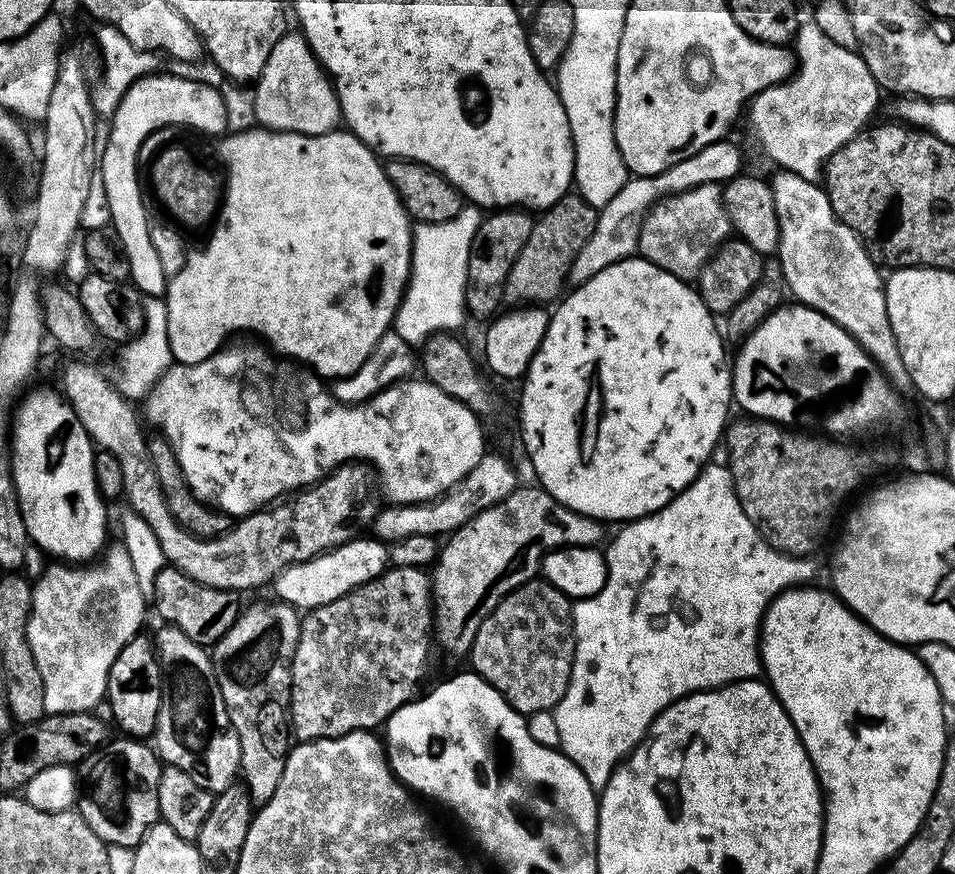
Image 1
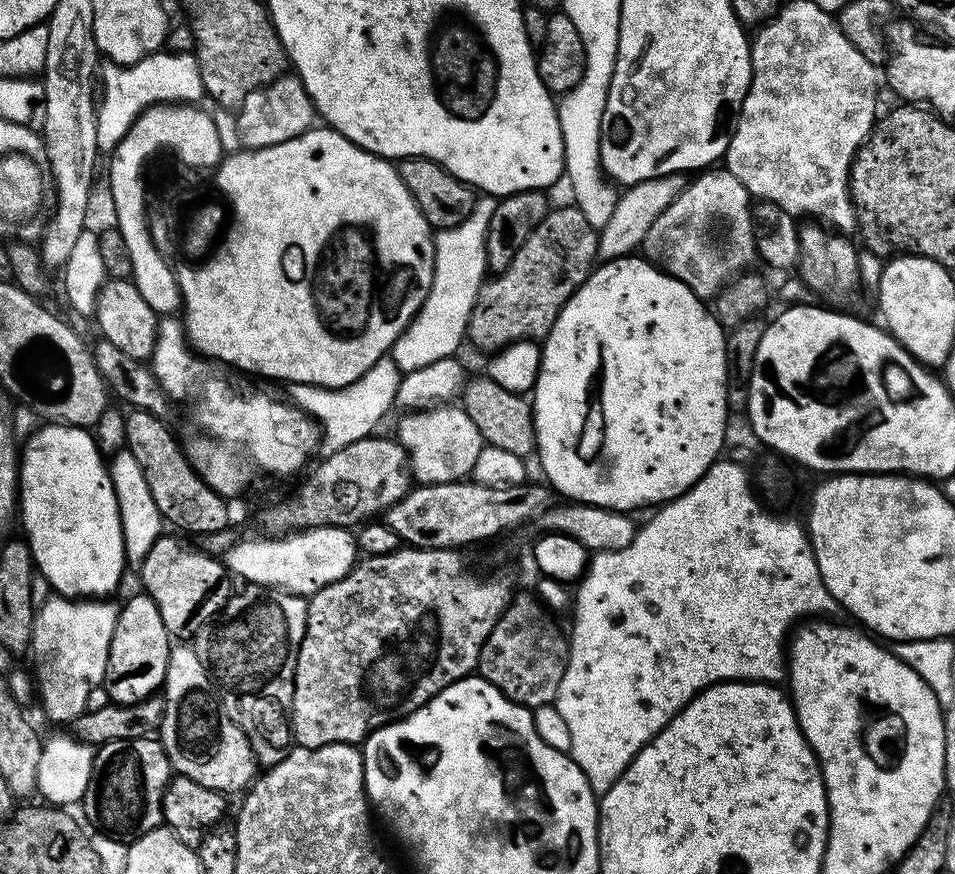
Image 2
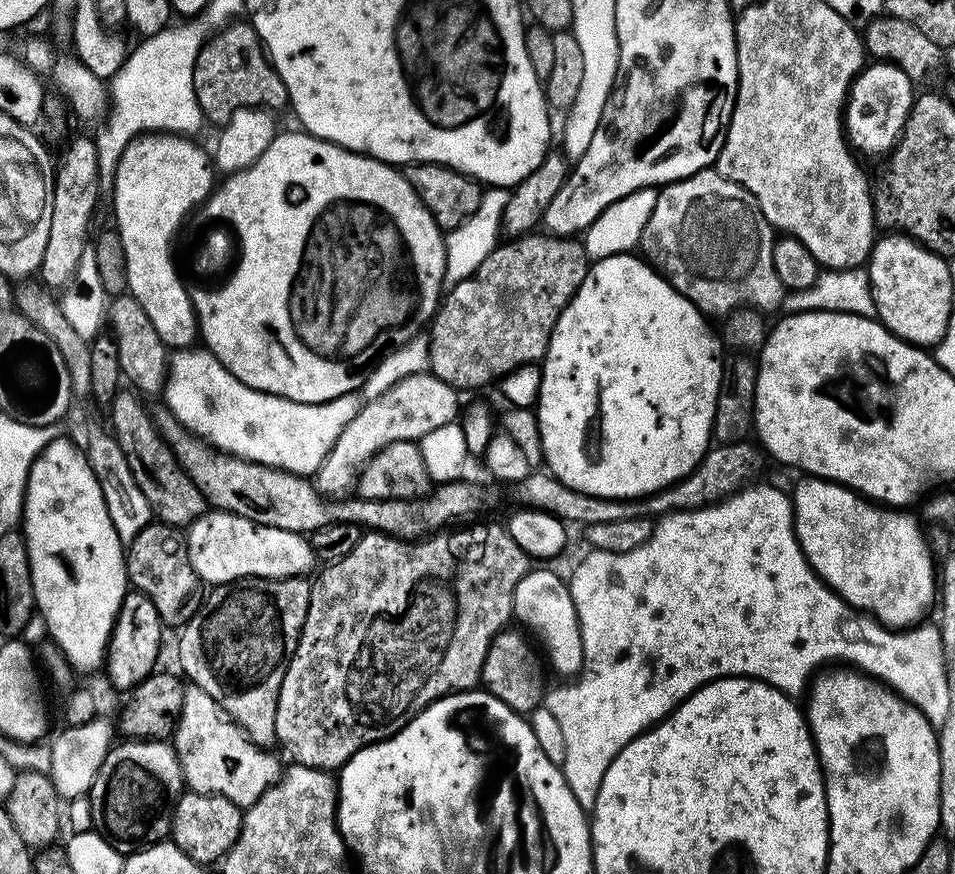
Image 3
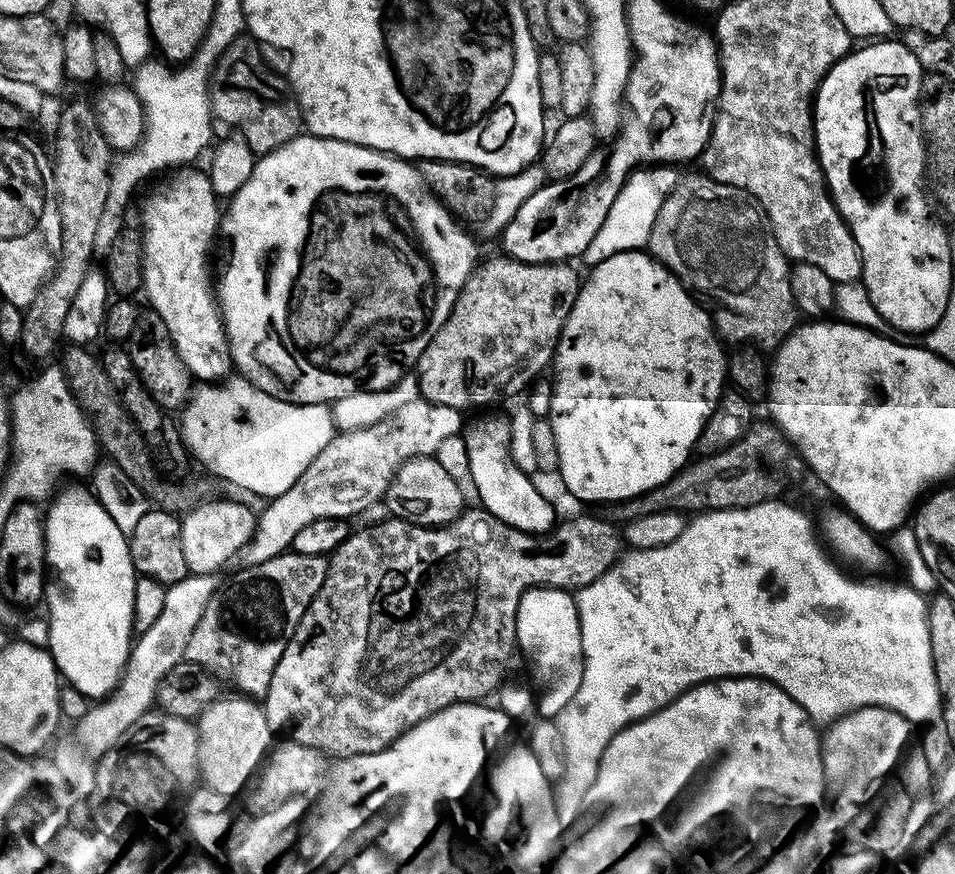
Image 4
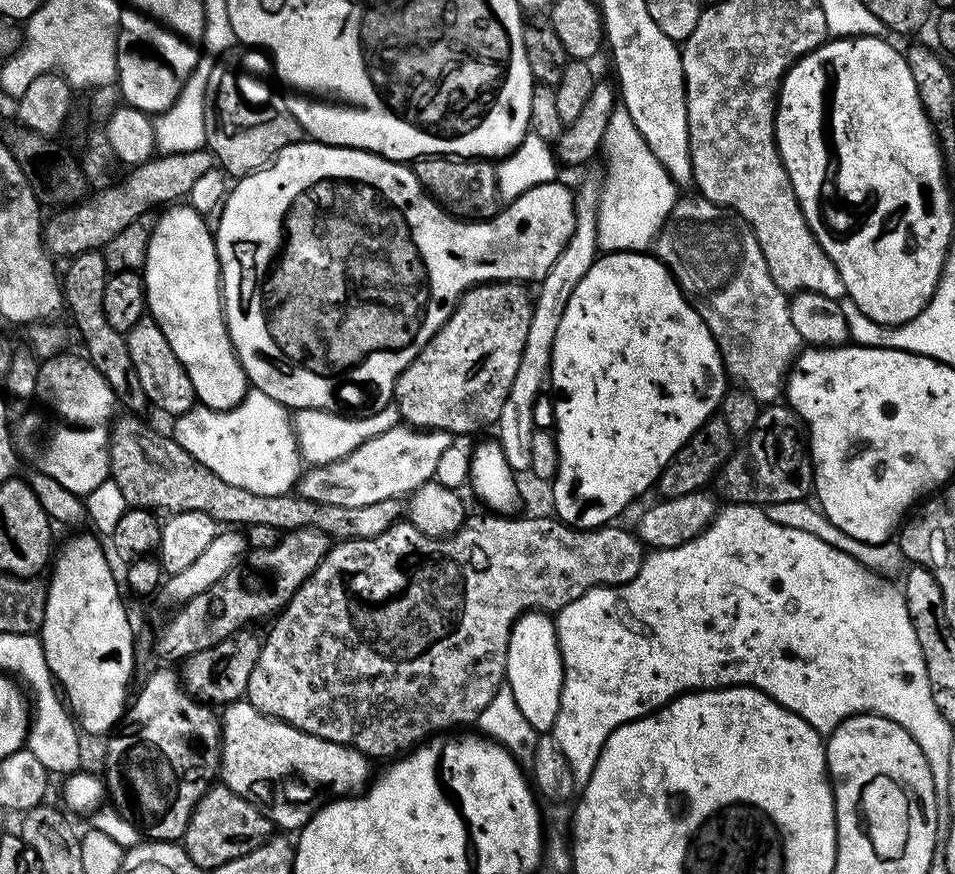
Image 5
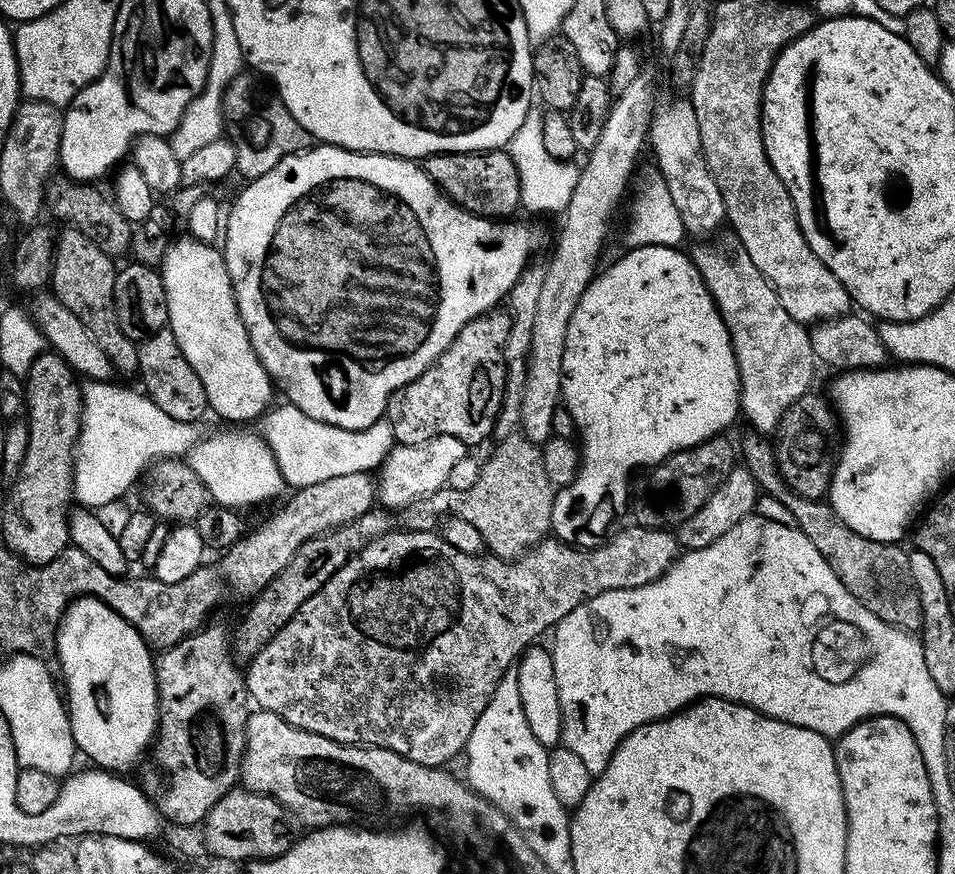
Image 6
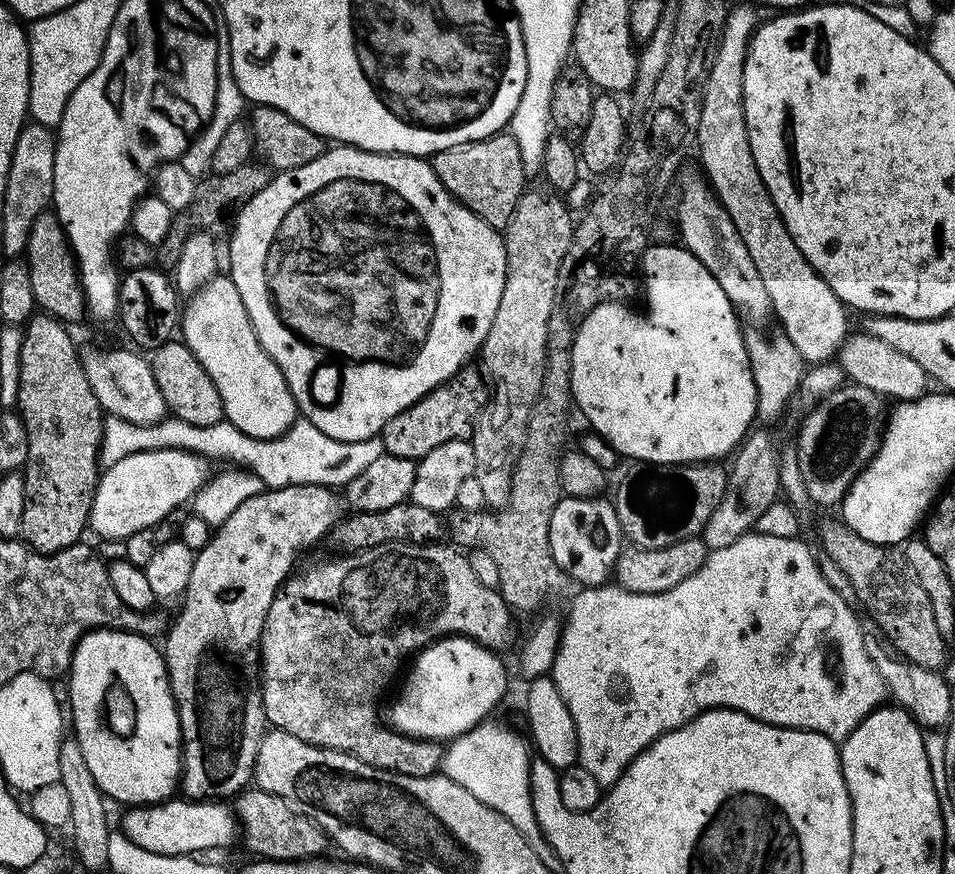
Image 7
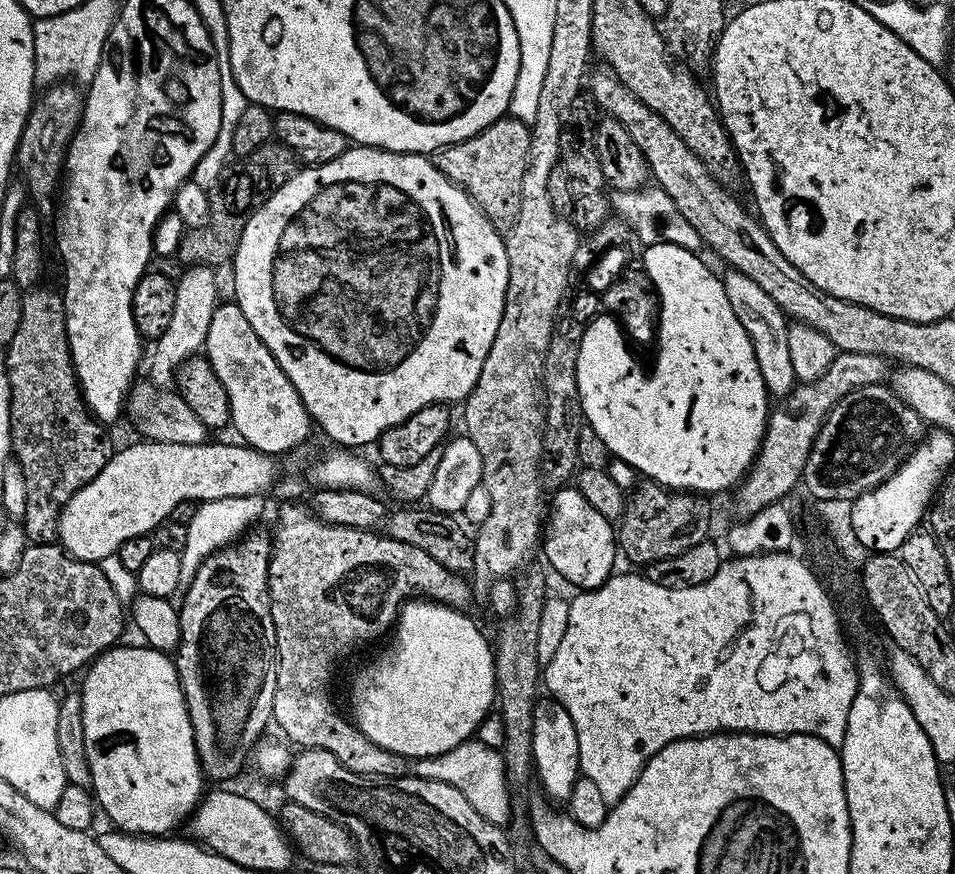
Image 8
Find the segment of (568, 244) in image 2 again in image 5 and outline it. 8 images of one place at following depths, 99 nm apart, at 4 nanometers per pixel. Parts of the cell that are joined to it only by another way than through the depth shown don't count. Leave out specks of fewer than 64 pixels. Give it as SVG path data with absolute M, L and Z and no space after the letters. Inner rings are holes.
M489 282L478 284L475 288L469 288L460 297L456 305L456 311L453 312L452 317L438 329L435 338L424 347L424 351L417 355L415 362L396 380L394 400L395 403L400 403L400 412L408 419L405 421L411 427L417 430L439 430L453 434L468 434L464 432L476 432L479 428L490 427L491 429L497 423L502 414L503 404L508 402L511 396L511 386L514 385L515 375L518 374L518 364L522 362L522 354L526 346L526 336L530 334L534 304L530 298L528 301L528 292L524 288L527 287L520 282Z

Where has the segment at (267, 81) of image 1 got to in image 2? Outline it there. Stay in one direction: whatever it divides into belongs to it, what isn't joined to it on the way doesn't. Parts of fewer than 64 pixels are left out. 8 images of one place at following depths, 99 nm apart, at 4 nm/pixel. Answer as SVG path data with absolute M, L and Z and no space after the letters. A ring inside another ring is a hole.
M286 72L268 85L251 91L239 105L235 117L241 146L252 151L301 136L315 125L316 111L299 76Z

